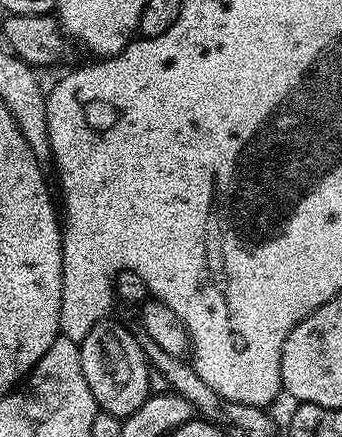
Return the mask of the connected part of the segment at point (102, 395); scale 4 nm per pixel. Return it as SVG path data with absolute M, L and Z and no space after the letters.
M101 318L92 326L90 333L79 344L82 353L82 374L86 377L86 385L90 385L90 393L94 393L99 410L127 417L132 415L148 400L148 369L149 362L144 358L138 341L129 333L127 326L122 322L115 323L112 319Z

